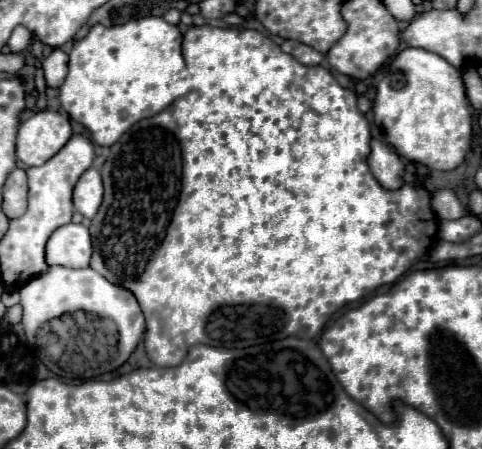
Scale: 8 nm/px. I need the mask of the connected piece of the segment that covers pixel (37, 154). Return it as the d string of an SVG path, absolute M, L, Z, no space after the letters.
M37 112L19 126L17 158L25 166L41 166L53 158L71 136L69 116L65 112Z

